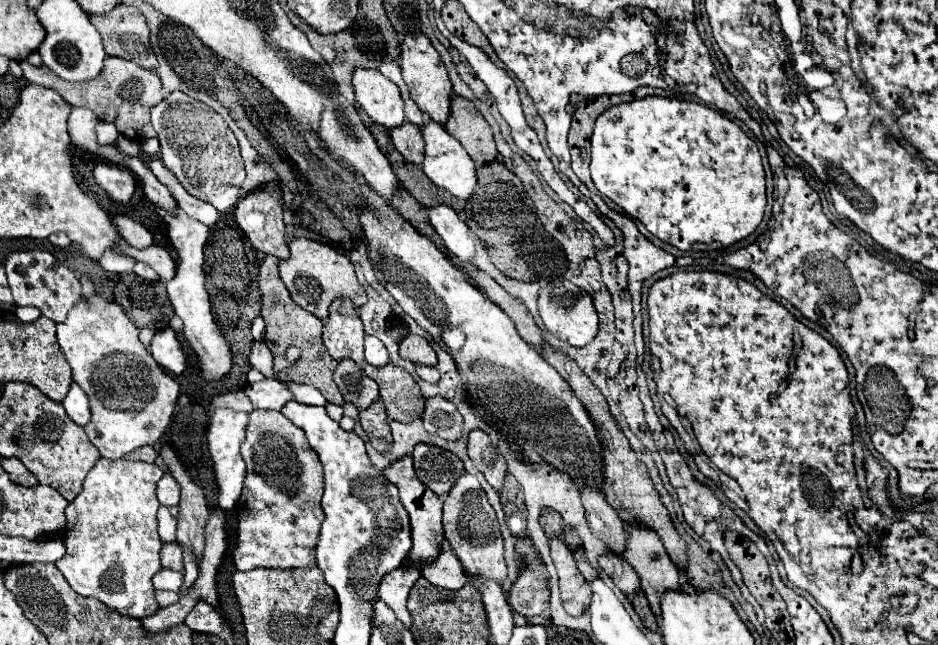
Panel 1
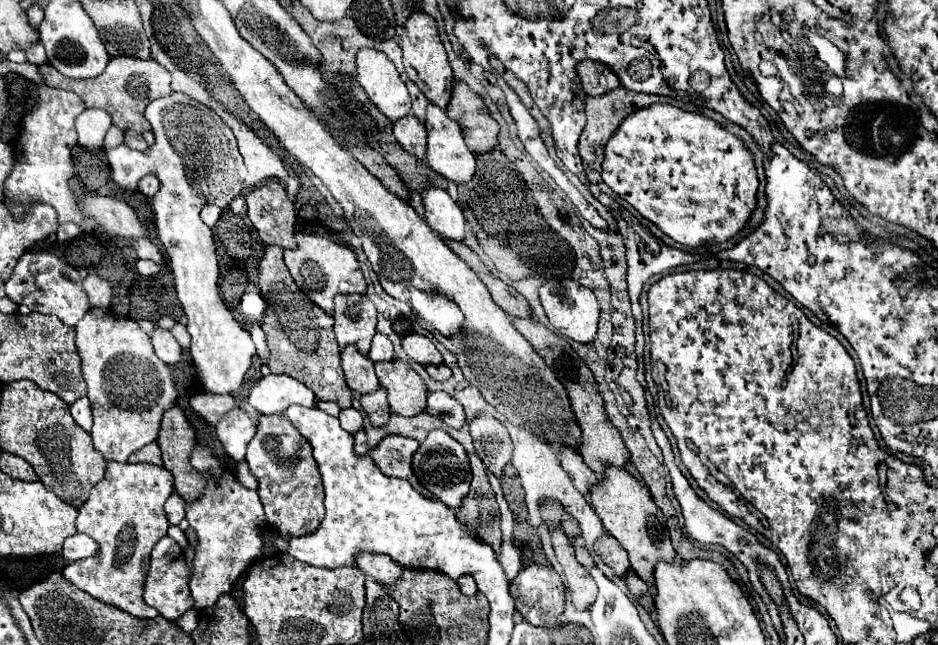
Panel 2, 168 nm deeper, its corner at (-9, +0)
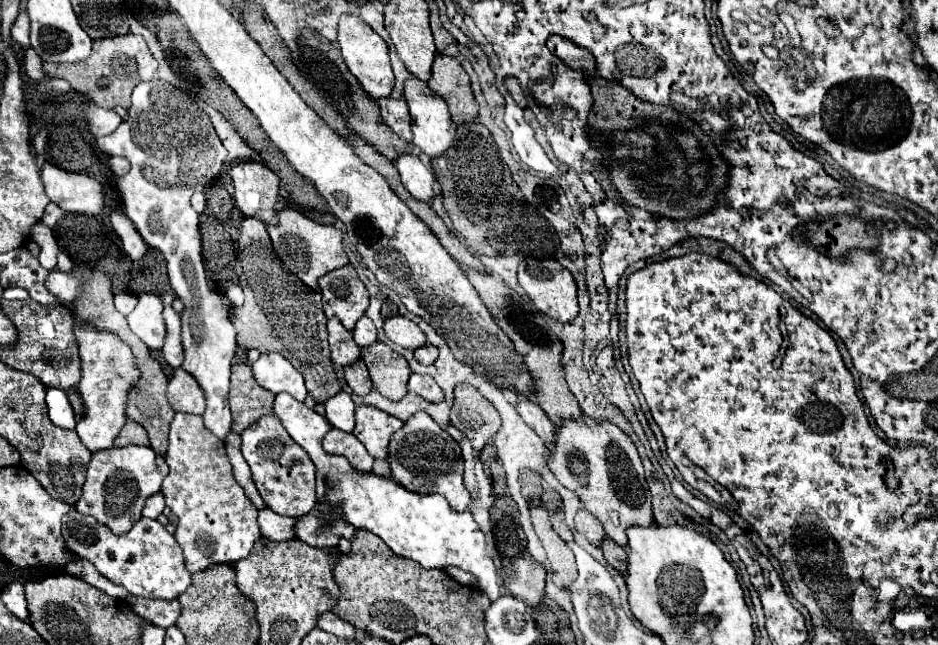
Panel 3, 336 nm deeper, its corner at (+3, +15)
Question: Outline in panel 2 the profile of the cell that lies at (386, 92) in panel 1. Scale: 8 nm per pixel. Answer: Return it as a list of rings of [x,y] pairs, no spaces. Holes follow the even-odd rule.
[[[361,48],[357,52],[357,82],[389,120],[395,122],[411,112],[407,86],[387,54]]]

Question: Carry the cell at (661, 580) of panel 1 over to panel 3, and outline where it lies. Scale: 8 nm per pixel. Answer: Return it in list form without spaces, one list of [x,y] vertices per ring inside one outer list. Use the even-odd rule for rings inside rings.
[[[567,421],[555,431],[555,445],[551,449],[549,467],[555,477],[577,493],[589,513],[593,513],[607,537],[617,545],[627,547],[627,529],[633,525],[655,525],[651,511],[651,491],[647,487],[643,465],[633,441],[615,425],[597,421]]]

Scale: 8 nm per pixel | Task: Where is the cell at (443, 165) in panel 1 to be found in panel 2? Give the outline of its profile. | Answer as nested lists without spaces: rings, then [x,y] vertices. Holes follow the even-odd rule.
[[[429,104],[427,106],[427,116],[425,116],[425,128],[427,128],[427,136],[429,136],[427,138],[427,164],[447,180],[453,180],[457,184],[469,182],[475,174],[475,156],[465,146],[459,124],[455,124],[445,114],[445,110],[441,110],[435,104]]]

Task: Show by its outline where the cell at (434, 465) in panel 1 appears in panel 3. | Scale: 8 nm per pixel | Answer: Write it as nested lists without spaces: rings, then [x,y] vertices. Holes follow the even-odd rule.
[[[415,413],[393,437],[389,445],[391,477],[403,487],[417,493],[439,493],[455,511],[465,511],[471,503],[469,491],[463,487],[463,457],[455,439],[443,431],[427,413]]]

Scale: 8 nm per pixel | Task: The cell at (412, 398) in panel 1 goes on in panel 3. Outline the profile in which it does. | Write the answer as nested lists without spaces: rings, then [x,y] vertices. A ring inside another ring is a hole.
[[[377,341],[363,349],[363,361],[371,373],[373,387],[387,399],[399,401],[407,395],[407,381],[411,369],[399,353],[395,353],[389,345]]]

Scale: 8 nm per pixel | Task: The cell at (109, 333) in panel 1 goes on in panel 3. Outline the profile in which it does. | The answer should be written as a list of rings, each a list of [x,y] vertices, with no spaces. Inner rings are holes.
[[[73,325],[75,339],[79,343],[79,357],[81,357],[81,381],[77,385],[77,395],[83,403],[83,415],[77,421],[77,435],[81,443],[89,451],[101,451],[113,447],[113,441],[121,433],[123,425],[127,423],[127,399],[129,391],[139,385],[141,371],[135,363],[135,355],[131,347],[113,331],[101,331],[95,329],[95,325]]]

